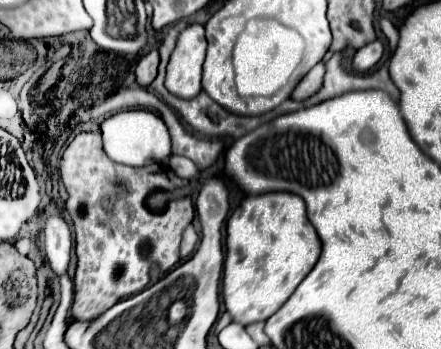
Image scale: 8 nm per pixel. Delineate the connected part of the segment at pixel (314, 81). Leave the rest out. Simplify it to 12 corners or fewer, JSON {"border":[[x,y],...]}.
{"border":[[325,64],[313,66],[291,98],[305,100],[323,86]]}

